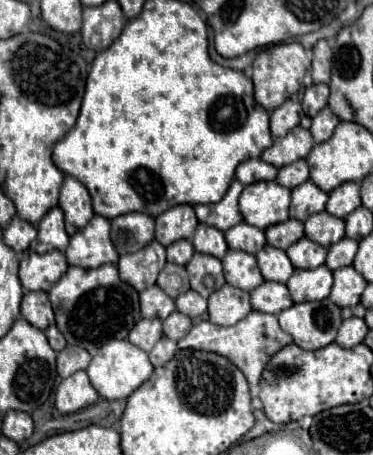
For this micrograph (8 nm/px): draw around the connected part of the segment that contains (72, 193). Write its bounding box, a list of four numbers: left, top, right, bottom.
[60,175,94,235]

